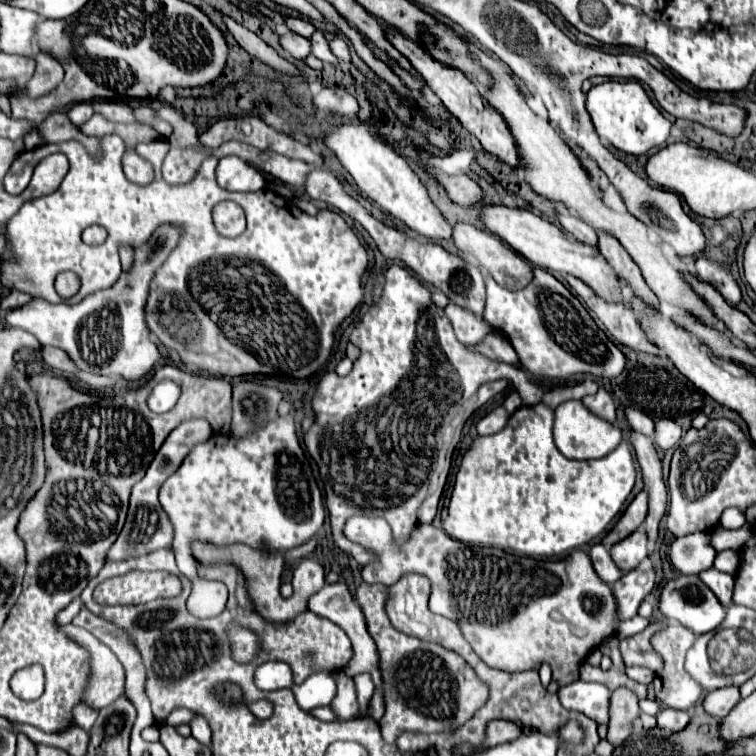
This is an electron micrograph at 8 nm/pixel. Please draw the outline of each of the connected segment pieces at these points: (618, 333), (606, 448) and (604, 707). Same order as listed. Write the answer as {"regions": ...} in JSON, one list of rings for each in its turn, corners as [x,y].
{"regions":[[[[566,276],[566,280],[570,282],[570,286],[576,290],[576,294],[602,320],[606,330],[620,344],[630,346],[630,348],[640,350],[640,352],[658,354],[658,346],[654,346],[648,340],[648,336],[644,334],[642,326],[638,324],[638,316],[636,316],[636,312],[632,308],[628,308],[626,304],[610,304],[610,302],[606,302],[604,298],[594,294],[594,290],[586,282],[582,282],[576,276]]],[[[568,400],[568,402],[559,405],[554,410],[554,416],[554,442],[558,446],[558,450],[569,459],[602,458],[608,452],[612,452],[622,440],[622,434],[620,434],[620,430],[614,424],[604,422],[602,418],[590,414],[590,410],[586,410],[586,406],[582,402],[578,402],[578,400]]],[[[576,680],[568,686],[562,686],[558,692],[560,704],[566,710],[576,710],[586,714],[588,718],[600,722],[608,722],[608,706],[610,706],[610,690],[598,682]]]]}

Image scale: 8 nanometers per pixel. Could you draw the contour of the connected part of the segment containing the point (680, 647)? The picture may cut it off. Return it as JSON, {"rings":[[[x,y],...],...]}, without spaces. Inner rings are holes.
{"rings":[[[668,624],[664,626],[662,630],[658,630],[654,634],[654,638],[650,640],[654,652],[658,652],[664,660],[664,668],[656,674],[654,678],[654,694],[658,698],[658,702],[662,702],[664,706],[668,708],[674,708],[674,710],[688,710],[700,696],[702,696],[702,688],[686,674],[684,670],[684,656],[686,656],[686,650],[694,644],[696,640],[696,634],[692,630],[686,630],[682,624]]]}

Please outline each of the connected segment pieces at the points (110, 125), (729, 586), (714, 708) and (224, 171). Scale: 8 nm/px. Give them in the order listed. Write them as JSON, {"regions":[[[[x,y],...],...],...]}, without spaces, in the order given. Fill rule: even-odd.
{"regions":[[[[94,114],[84,126],[80,126],[82,132],[90,134],[90,136],[106,136],[106,134],[116,134],[118,132],[118,124],[114,122],[104,122],[102,116]]],[[[710,568],[710,570],[700,572],[700,578],[702,578],[702,582],[716,594],[716,598],[720,600],[722,606],[728,606],[728,604],[732,602],[734,576],[724,574],[724,572],[716,570],[716,568]]],[[[730,686],[730,688],[718,688],[718,690],[708,692],[702,706],[704,706],[706,714],[724,718],[728,714],[728,710],[732,710],[736,706],[738,700],[740,700],[740,690],[736,686]]],[[[238,156],[220,158],[216,180],[220,188],[232,192],[258,192],[266,188],[264,176],[254,170],[254,166],[250,166],[248,162],[242,162],[242,158]]]]}

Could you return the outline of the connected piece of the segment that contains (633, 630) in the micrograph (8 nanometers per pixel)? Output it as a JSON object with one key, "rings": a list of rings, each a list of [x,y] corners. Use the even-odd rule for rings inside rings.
{"rings":[[[634,616],[634,618],[630,618],[630,620],[618,624],[618,628],[616,628],[616,636],[618,636],[620,640],[626,638],[626,636],[634,636],[634,634],[642,632],[648,624],[650,624],[650,620],[642,618],[642,616]]]}

